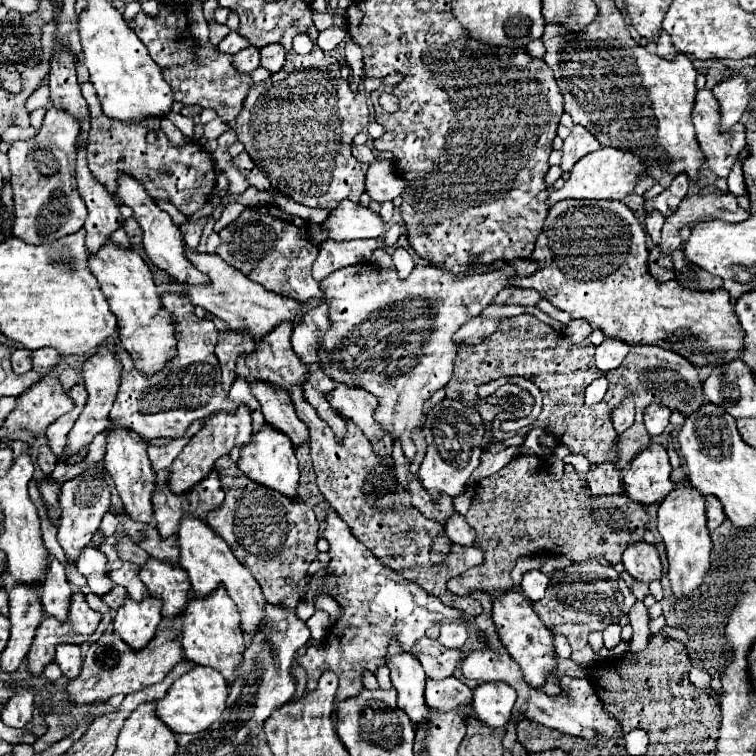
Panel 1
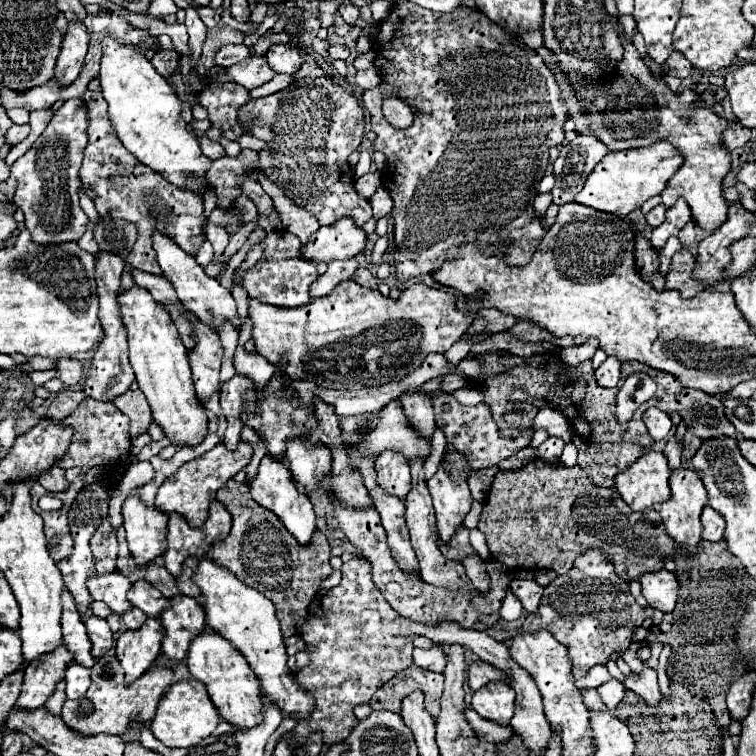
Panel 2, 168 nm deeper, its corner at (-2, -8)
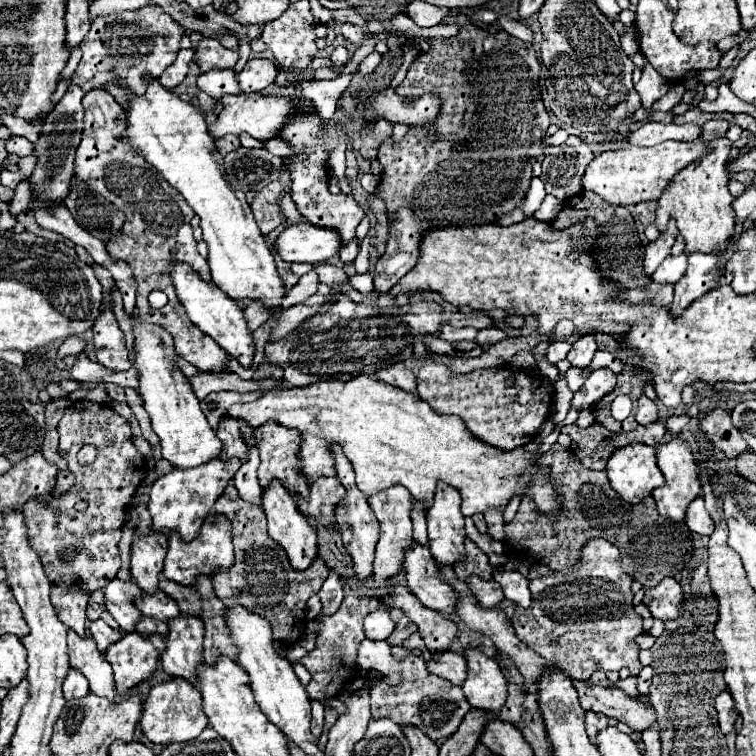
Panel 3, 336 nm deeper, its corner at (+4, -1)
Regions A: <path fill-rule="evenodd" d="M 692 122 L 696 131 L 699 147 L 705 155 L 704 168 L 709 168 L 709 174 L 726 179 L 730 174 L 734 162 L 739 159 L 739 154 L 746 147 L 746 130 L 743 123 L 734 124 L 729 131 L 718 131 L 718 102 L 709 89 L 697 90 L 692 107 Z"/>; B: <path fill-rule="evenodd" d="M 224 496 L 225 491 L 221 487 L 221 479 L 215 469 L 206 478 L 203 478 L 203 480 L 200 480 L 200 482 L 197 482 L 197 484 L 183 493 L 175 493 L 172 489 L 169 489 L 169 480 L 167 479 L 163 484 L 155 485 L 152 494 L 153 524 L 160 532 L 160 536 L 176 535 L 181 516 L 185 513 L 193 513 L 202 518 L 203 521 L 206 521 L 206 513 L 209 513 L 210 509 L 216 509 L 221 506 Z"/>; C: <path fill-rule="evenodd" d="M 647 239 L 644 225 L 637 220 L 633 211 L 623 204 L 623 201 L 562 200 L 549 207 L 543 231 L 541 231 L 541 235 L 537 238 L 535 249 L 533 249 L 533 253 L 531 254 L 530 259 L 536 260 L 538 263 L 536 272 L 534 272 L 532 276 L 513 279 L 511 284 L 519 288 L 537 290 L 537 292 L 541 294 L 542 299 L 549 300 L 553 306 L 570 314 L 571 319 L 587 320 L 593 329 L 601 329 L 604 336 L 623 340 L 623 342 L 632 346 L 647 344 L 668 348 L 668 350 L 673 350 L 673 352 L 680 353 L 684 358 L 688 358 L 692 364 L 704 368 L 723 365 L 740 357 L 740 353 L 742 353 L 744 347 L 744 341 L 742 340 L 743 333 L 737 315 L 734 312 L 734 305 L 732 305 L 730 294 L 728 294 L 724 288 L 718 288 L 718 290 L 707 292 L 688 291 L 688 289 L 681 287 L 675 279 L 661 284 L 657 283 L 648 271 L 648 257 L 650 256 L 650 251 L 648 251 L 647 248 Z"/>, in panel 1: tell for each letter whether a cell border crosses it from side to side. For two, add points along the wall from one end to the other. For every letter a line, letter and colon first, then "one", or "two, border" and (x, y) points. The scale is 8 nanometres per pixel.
A: one
B: one
C: one

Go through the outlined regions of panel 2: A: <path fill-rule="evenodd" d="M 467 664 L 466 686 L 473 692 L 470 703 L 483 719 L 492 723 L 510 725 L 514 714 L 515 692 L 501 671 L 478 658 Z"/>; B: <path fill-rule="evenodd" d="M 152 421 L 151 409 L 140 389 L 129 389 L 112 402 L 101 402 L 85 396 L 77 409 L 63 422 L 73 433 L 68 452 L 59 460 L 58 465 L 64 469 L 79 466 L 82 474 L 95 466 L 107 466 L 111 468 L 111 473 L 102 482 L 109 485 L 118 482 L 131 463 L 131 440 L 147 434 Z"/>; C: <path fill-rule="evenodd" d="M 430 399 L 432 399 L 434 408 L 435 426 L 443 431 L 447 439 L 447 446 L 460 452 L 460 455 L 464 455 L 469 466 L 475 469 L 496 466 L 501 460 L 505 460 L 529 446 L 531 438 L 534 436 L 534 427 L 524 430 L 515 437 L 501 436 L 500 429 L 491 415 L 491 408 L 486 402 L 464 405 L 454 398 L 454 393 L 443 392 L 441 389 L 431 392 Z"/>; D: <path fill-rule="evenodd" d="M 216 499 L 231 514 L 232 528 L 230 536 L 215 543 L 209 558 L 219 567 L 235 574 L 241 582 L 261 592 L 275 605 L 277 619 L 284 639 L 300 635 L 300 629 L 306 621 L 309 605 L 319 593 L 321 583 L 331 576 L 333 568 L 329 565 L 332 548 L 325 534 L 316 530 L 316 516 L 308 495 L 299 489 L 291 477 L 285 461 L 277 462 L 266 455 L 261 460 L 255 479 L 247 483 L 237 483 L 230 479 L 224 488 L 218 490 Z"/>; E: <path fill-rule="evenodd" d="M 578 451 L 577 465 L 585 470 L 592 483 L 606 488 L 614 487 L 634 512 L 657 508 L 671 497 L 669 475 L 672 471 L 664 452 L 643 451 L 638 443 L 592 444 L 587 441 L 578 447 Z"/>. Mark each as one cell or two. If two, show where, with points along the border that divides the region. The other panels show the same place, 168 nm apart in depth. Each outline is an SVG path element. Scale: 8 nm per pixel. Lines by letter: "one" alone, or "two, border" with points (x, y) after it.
A: two, border (507, 683), (502, 680), (488, 681), (473, 692)
B: two, border (111, 403), (128, 418), (129, 435), (132, 438)
C: one
D: two, border (248, 485), (254, 500), (269, 510), (297, 542), (304, 546), (309, 543), (315, 529)
E: two, border (644, 452), (614, 477), (614, 486)

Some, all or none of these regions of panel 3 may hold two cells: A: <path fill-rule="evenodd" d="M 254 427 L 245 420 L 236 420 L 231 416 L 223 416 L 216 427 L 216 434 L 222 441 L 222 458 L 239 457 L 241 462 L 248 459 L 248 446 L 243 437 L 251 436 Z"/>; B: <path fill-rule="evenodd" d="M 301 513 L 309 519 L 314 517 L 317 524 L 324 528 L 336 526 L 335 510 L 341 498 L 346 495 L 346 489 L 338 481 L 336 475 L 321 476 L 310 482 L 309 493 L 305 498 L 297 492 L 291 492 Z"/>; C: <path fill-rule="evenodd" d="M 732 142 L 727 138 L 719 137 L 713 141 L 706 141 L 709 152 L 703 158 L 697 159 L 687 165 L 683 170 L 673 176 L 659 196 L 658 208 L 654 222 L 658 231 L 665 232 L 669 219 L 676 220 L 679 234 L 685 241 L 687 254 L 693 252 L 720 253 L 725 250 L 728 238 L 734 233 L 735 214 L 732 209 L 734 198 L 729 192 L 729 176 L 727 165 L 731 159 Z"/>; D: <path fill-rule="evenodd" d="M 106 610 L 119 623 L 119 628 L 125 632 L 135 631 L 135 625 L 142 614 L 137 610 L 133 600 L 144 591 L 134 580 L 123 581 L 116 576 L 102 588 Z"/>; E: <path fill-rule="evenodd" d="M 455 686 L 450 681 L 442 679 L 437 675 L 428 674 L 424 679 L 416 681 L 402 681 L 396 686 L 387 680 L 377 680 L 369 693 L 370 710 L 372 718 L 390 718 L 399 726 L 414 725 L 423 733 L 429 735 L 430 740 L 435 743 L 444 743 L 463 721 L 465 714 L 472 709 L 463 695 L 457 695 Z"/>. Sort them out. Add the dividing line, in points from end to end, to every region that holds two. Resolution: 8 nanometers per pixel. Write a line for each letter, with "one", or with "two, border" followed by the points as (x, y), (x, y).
A: one
B: one
C: one
D: one
E: one

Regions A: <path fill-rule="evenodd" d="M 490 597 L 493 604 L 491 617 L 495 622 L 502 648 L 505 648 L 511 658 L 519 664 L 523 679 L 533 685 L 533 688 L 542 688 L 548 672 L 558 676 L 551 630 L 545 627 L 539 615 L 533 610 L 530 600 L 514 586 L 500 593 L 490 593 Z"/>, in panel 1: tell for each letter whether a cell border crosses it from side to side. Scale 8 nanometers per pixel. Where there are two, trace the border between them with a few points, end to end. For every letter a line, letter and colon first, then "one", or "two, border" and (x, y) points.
A: one

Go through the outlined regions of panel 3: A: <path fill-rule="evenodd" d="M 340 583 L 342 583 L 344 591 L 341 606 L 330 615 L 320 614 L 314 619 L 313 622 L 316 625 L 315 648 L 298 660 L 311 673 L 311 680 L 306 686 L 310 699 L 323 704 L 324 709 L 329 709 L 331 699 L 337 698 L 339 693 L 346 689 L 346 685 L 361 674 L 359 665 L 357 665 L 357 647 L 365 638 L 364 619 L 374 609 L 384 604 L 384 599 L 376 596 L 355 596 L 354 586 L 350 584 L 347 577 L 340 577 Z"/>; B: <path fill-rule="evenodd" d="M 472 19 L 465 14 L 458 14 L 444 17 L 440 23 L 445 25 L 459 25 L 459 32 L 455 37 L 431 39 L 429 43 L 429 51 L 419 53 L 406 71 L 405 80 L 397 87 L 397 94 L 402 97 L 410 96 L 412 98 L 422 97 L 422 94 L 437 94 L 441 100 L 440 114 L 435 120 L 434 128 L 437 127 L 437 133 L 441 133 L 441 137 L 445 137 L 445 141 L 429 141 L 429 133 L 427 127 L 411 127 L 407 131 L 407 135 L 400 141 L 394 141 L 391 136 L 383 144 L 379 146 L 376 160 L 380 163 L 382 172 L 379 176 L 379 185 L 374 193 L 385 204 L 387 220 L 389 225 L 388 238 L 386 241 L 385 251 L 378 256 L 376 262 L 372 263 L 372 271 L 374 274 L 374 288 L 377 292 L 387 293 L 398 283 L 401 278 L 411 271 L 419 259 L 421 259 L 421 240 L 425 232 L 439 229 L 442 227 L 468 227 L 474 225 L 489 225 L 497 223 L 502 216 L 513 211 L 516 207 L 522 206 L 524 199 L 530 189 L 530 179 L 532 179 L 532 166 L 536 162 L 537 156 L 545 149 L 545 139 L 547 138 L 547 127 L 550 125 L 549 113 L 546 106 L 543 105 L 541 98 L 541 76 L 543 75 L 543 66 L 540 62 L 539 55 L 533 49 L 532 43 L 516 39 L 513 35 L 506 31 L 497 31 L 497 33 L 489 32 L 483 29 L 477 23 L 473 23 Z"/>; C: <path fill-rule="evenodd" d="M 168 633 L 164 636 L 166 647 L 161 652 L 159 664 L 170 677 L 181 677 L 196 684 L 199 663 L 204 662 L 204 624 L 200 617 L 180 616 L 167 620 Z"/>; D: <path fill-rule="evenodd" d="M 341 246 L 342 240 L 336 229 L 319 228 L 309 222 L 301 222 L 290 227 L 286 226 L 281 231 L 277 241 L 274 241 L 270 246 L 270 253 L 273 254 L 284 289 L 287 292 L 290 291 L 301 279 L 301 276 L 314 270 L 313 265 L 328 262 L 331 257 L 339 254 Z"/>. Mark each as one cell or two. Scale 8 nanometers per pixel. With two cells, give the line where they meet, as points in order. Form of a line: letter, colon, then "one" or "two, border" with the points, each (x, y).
A: one
B: one
C: one
D: two, border (271, 244), (285, 261), (309, 262), (312, 265)

